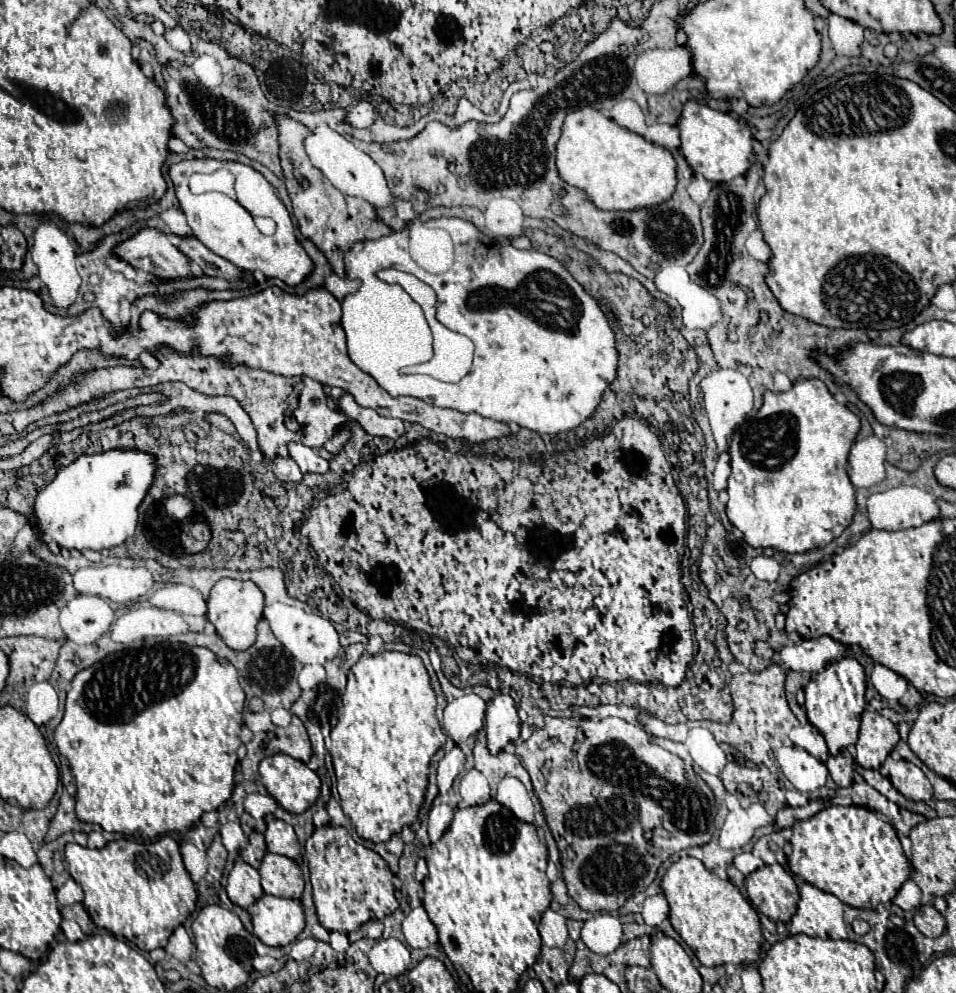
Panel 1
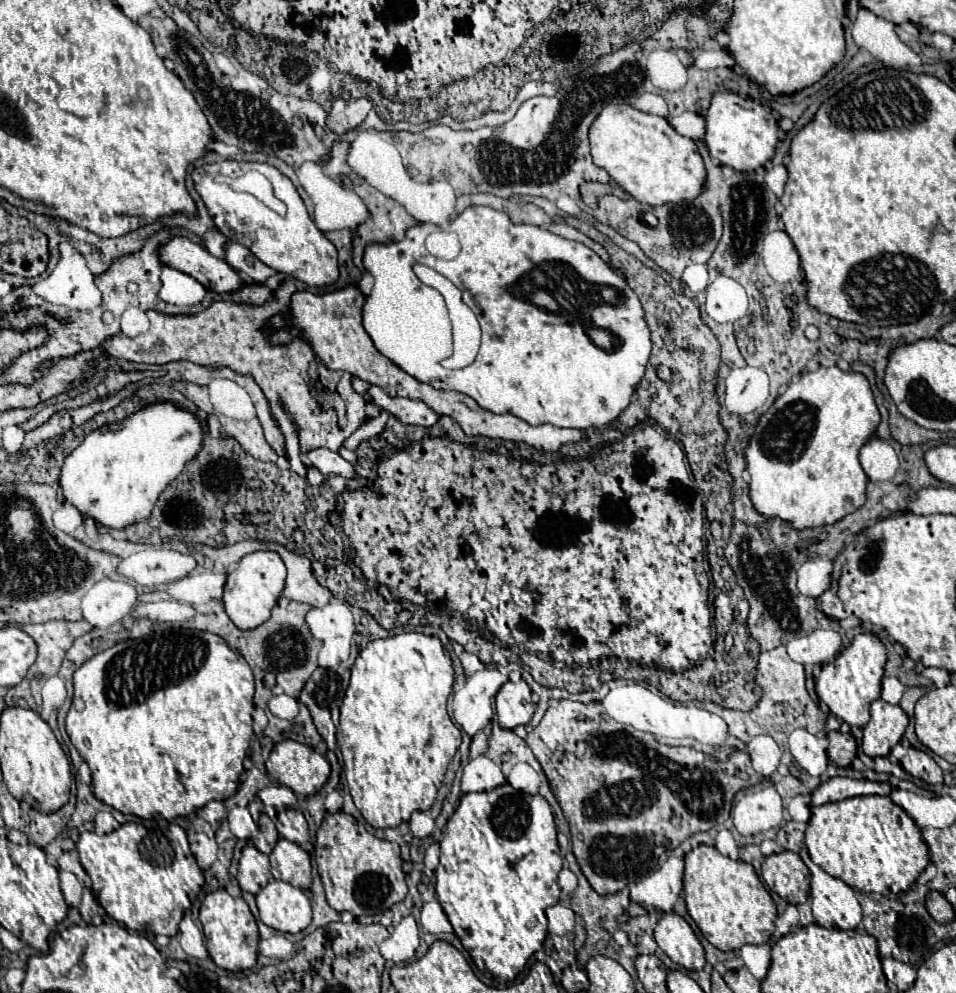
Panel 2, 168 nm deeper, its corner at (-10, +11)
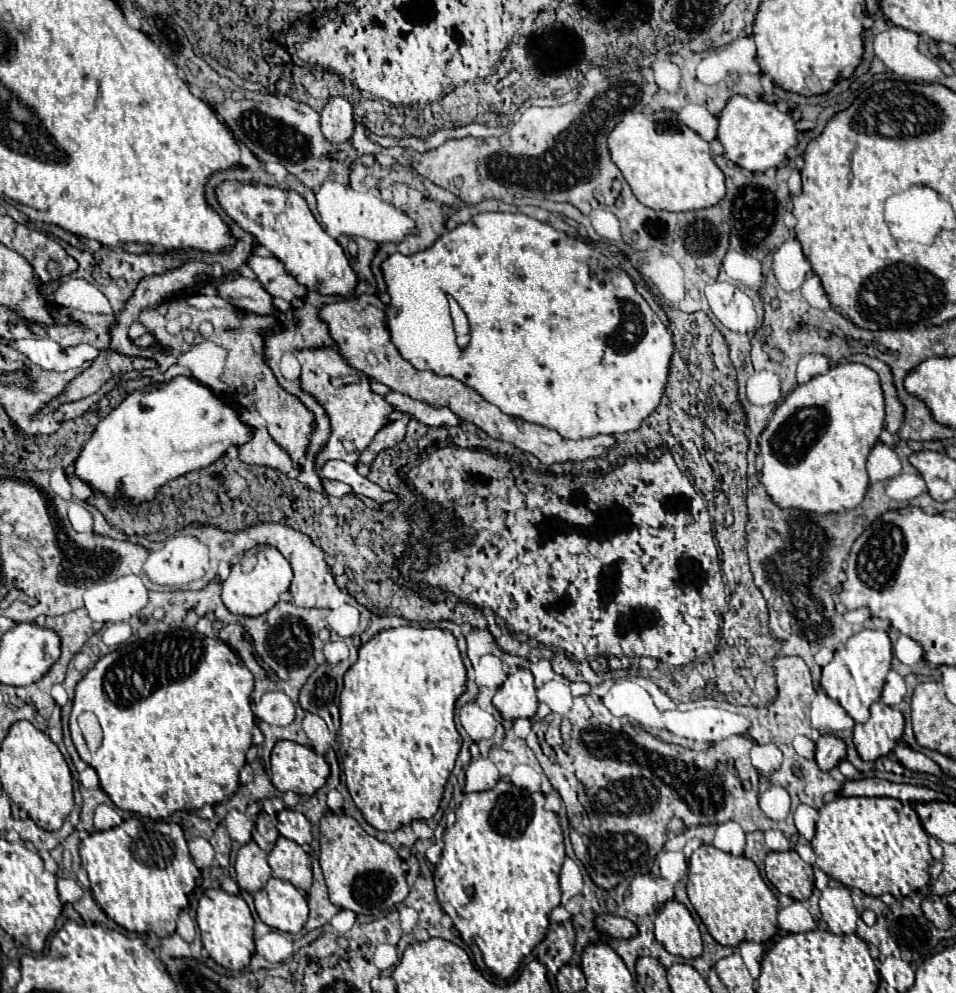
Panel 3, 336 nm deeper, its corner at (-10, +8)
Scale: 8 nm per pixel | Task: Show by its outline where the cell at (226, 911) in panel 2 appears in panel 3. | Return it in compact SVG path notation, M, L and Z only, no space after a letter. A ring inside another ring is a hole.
M208 889L200 899L196 921L200 927L204 949L220 967L230 971L242 971L244 967L248 967L254 953L254 919L242 897L228 895L222 889Z

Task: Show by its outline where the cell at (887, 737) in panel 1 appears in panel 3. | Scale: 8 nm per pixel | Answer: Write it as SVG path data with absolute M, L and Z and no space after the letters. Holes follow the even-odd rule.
M876 701L870 707L870 719L854 727L854 745L864 761L876 761L888 755L900 741L904 733L904 715Z

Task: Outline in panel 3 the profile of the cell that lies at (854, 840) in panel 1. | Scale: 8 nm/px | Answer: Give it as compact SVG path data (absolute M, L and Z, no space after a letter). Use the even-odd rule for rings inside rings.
M840 797L840 799L832 801L832 803L824 803L824 805L820 807L820 817L818 817L818 821L816 821L816 835L814 835L814 839L812 839L812 849L814 849L816 857L818 857L818 859L816 859L816 865L818 865L828 877L840 881L842 885L846 885L846 887L850 887L850 889L858 889L858 891L862 891L864 895L880 897L880 895L884 895L884 893L890 893L890 895L894 895L896 899L900 899L900 897L906 897L906 895L910 895L912 891L916 891L916 889L920 889L920 887L924 887L924 885L930 883L930 873L928 873L928 869L930 869L930 865L932 865L932 855L930 855L930 847L928 847L928 833L922 829L920 821L918 821L918 815L914 813L914 809L912 809L910 805L900 803L898 799L890 799L890 797Z

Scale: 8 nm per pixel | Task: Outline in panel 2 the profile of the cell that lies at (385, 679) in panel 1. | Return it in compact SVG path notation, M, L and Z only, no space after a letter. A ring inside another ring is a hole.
M418 632L378 638L358 654L350 684L340 706L340 726L337 740L342 750L343 771L348 792L364 820L374 828L396 828L410 820L414 810L430 810L436 802L438 788L444 780L446 768L456 754L462 736L448 716L446 702L454 684L452 658L438 636Z

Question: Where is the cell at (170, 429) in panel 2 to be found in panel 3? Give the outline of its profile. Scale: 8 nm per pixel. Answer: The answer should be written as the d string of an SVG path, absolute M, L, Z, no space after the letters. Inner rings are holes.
M176 377L170 383L160 383L148 391L130 393L108 417L104 417L80 451L74 463L74 475L112 501L128 499L132 505L142 505L152 501L162 485L194 469L208 467L222 457L230 445L242 445L250 437L252 429L238 419L236 411L220 395L198 381Z

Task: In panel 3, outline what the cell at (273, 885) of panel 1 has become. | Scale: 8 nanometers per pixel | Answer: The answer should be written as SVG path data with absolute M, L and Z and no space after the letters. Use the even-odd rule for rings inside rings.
M278 837L274 849L268 855L268 865L272 867L272 877L288 881L296 889L308 893L312 885L312 867L308 853L298 843Z

